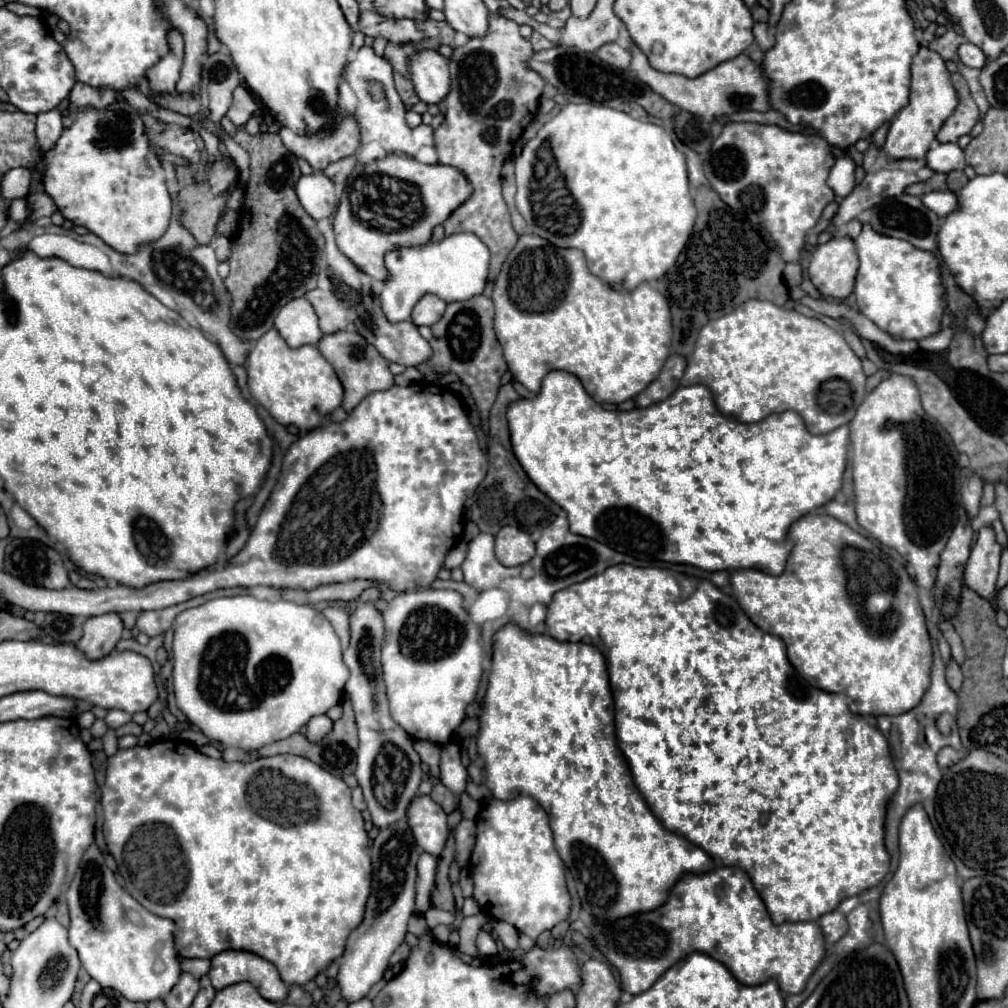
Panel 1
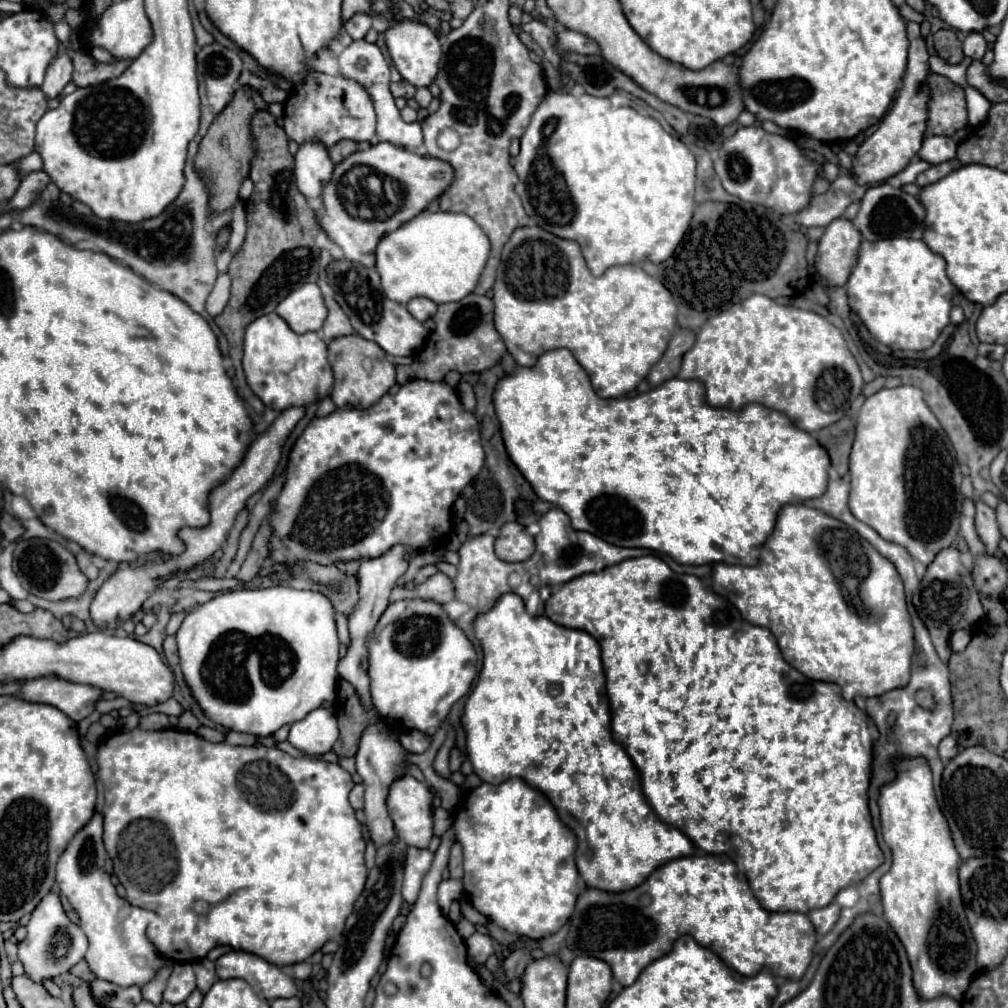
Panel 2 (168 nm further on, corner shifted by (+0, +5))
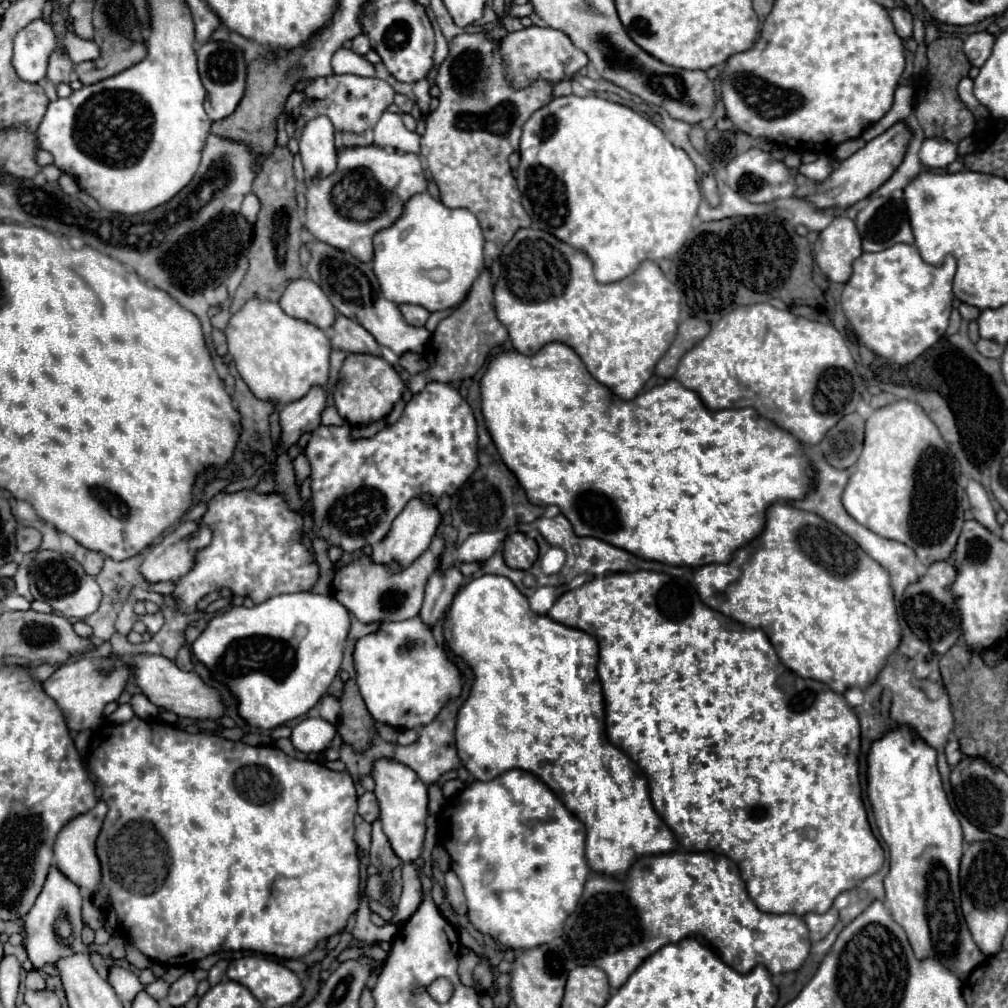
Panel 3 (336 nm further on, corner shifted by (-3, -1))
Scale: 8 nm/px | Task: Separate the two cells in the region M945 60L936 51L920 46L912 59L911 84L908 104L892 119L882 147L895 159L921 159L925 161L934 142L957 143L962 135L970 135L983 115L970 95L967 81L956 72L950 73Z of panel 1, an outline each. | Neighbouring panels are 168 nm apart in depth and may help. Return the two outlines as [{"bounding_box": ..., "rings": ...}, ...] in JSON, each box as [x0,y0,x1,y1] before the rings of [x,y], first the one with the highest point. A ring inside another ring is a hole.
[{"bounding_box":[882,46,959,161],"rings":[[[920,46],[912,59],[911,84],[908,104],[892,119],[882,147],[895,159],[921,159],[925,161],[930,146],[936,140],[937,132],[943,127],[944,120],[952,115],[959,105],[959,94],[953,86],[952,73],[947,69],[945,60],[936,51]]]},{"bounding_box":[936,72,983,143],"rings":[[[956,72],[952,74],[952,82],[957,94],[959,94],[959,105],[947,120],[944,120],[943,127],[937,132],[936,142],[957,143],[962,135],[970,135],[975,124],[981,121],[983,115],[979,112],[977,103],[970,95],[967,81]]]}]

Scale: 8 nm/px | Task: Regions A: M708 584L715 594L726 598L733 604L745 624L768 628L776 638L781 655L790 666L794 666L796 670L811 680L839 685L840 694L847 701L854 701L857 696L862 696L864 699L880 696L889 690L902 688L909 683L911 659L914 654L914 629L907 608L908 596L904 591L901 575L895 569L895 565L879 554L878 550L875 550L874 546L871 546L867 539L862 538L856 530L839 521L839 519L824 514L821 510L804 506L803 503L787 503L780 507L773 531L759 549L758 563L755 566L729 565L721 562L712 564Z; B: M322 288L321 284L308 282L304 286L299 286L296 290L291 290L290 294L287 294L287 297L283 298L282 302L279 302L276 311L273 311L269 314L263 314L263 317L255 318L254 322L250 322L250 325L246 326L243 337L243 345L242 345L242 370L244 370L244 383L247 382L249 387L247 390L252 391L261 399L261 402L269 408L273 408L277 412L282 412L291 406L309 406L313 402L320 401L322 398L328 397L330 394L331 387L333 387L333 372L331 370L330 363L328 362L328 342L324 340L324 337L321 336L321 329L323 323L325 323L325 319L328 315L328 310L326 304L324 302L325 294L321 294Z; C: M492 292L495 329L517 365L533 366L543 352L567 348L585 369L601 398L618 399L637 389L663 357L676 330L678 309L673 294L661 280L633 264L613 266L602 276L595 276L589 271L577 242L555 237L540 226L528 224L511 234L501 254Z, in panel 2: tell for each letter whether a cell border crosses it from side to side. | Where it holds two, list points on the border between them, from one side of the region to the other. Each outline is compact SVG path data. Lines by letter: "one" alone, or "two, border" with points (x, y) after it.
A: one
B: two, border (276, 311), (297, 333), (315, 330), (320, 332)
C: one

